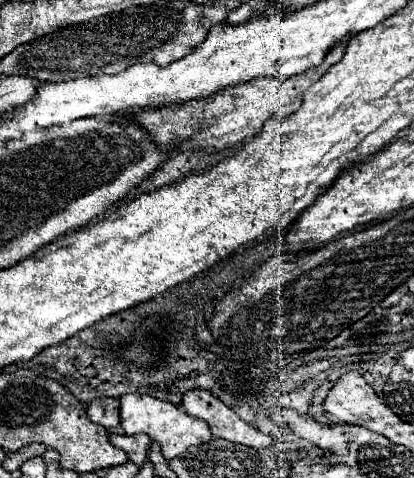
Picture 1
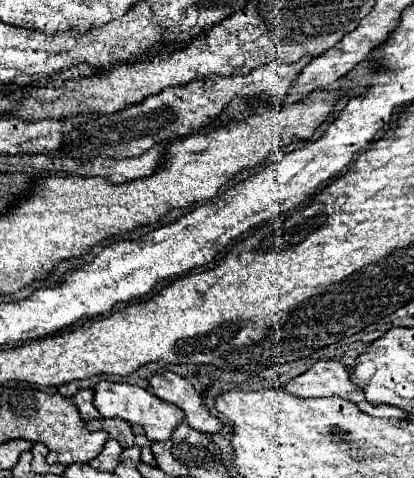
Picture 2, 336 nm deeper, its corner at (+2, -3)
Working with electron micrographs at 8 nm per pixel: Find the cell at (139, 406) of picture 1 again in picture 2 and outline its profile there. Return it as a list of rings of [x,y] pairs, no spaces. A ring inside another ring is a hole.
[[[99,381],[95,387],[95,401],[93,405],[97,411],[107,417],[107,419],[125,419],[131,425],[141,425],[145,429],[145,435],[149,441],[167,441],[169,435],[173,435],[175,427],[185,421],[185,413],[161,399],[157,399],[151,391],[129,385],[129,383],[109,383],[109,381]]]

